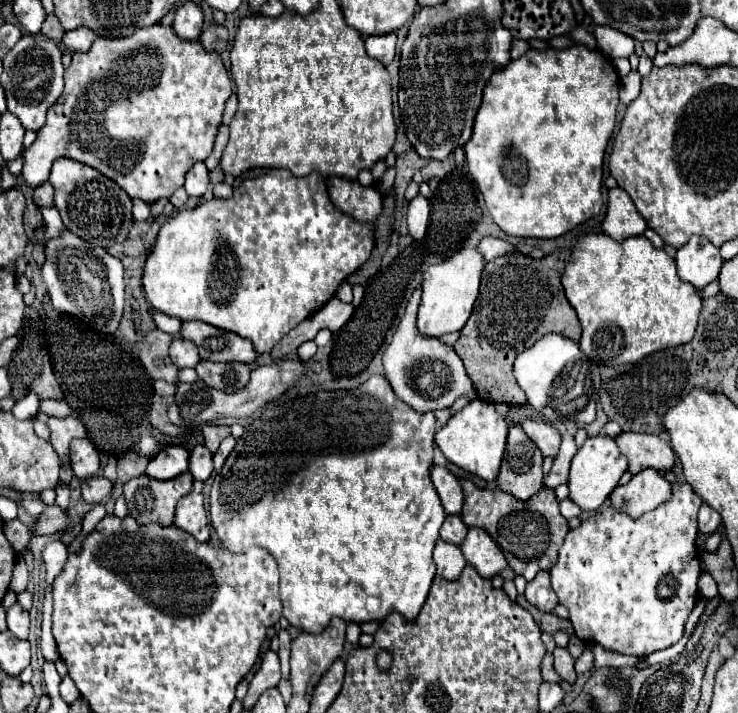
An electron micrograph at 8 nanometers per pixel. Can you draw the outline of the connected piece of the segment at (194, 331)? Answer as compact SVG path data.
M186 321L180 337L194 341L200 357L208 361L254 363L258 357L256 349L252 349L252 341L240 339L240 335L230 331L220 331L204 321Z

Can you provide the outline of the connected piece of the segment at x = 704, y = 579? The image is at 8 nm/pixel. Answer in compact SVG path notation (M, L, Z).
M702 573L700 579L698 579L698 591L704 599L712 599L718 595L718 589L716 589L716 581L708 575L708 573Z

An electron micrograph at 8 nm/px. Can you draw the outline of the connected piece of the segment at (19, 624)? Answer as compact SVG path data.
M14 603L8 609L8 629L18 639L28 639L30 635L30 617L28 617L28 611L24 611L20 603Z

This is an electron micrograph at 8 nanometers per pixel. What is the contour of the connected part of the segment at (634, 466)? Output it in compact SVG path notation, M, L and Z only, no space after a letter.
M620 433L614 437L620 453L628 459L628 471L632 475L640 473L646 467L666 471L674 467L674 451L670 443L658 435L648 433Z

